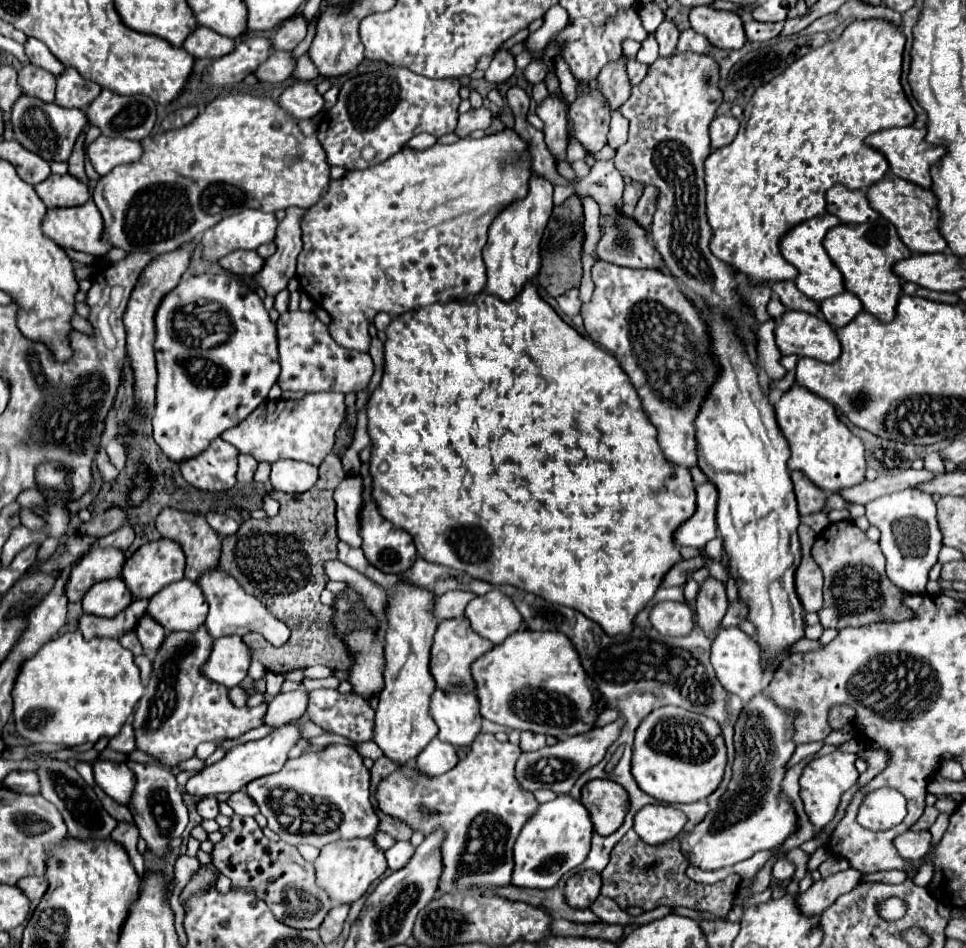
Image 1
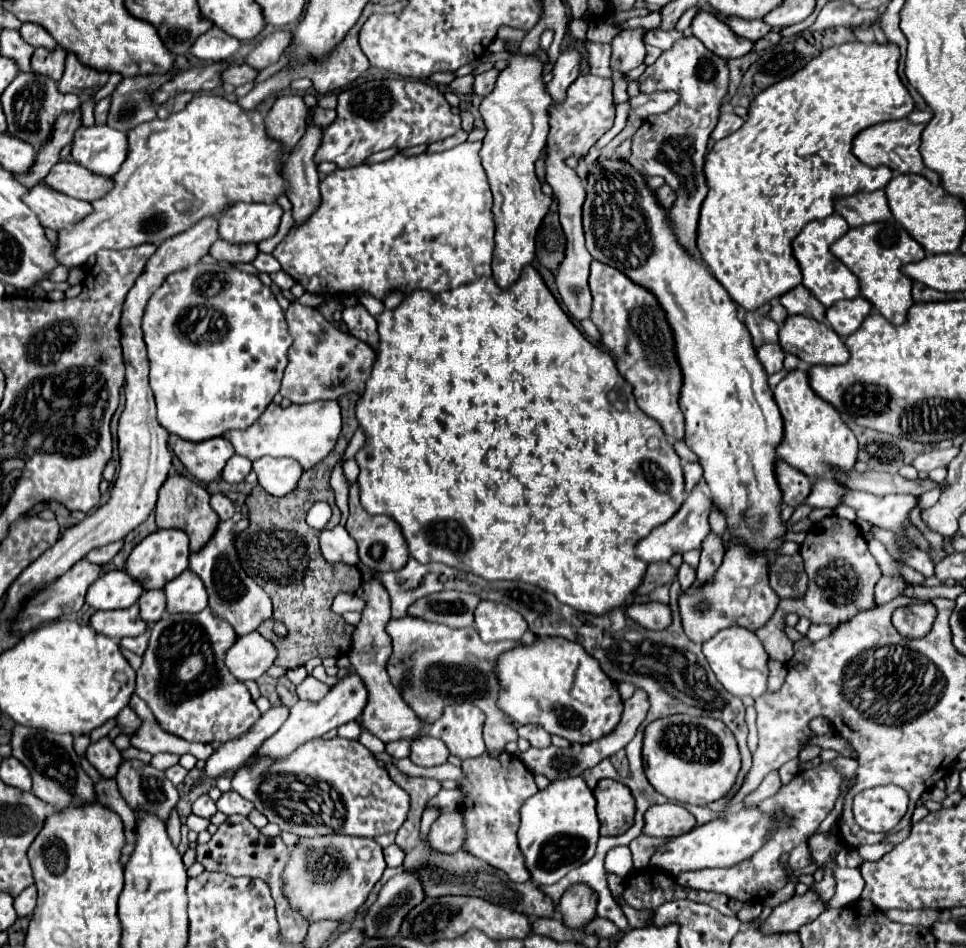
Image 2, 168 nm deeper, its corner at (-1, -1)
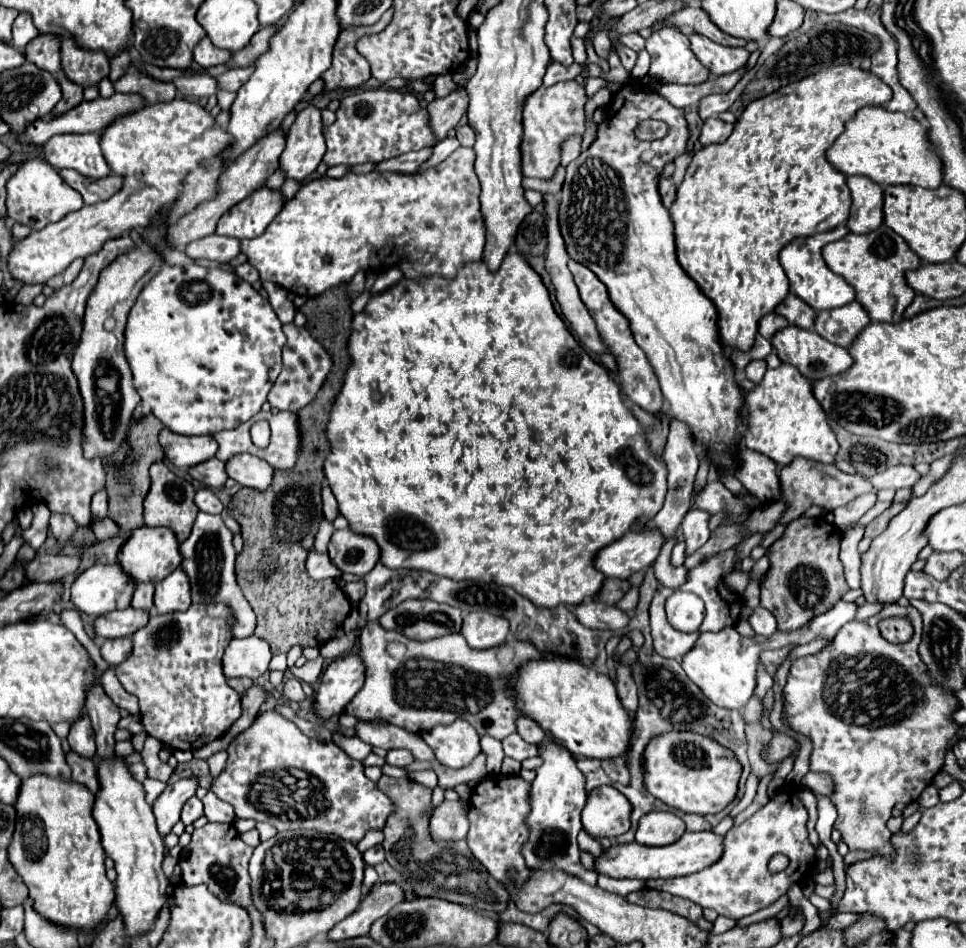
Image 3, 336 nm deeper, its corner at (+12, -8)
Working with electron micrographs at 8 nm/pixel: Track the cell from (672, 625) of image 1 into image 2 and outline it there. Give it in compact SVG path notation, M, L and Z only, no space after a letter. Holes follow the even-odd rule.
M640 602L626 606L626 616L646 630L664 630L670 624L670 608L660 602Z

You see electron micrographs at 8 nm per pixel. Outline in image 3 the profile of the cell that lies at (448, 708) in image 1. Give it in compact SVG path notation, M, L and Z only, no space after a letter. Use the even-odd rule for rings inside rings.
M463 719L449 725L435 725L435 729L423 733L421 737L433 749L435 759L453 769L469 765L481 751L475 727Z

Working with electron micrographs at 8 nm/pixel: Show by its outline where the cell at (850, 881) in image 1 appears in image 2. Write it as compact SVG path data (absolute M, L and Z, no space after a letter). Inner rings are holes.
M808 890L804 896L792 896L788 902L776 906L772 914L760 924L760 932L798 932L804 924L816 920L824 912L826 904L816 902L816 894Z

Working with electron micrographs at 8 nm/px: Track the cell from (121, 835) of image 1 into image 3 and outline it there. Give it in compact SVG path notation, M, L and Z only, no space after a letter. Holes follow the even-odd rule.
M69 753L67 763L73 771L73 781L85 785L95 795L95 789L99 789L99 777L95 777L95 761L83 759L75 753Z

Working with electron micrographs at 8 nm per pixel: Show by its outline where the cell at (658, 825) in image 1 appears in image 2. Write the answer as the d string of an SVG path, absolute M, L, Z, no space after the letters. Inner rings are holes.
M654 804L644 814L646 826L644 834L658 838L674 838L684 832L690 832L696 826L696 818L680 804Z

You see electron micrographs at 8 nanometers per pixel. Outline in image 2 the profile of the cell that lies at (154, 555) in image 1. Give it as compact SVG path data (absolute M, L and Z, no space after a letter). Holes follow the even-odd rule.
M166 528L166 530L156 530L148 534L128 556L126 560L126 572L132 574L146 590L150 588L164 588L172 578L182 574L188 568L188 536L186 532L178 528Z

